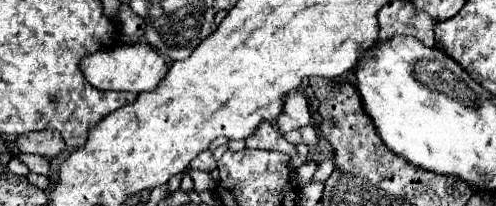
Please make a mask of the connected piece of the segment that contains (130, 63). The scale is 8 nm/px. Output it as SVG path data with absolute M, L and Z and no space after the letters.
M146 42L122 44L116 48L106 48L104 52L94 52L90 56L84 56L80 68L84 78L98 90L126 90L136 94L150 92L152 88L156 88L168 72L166 62Z

